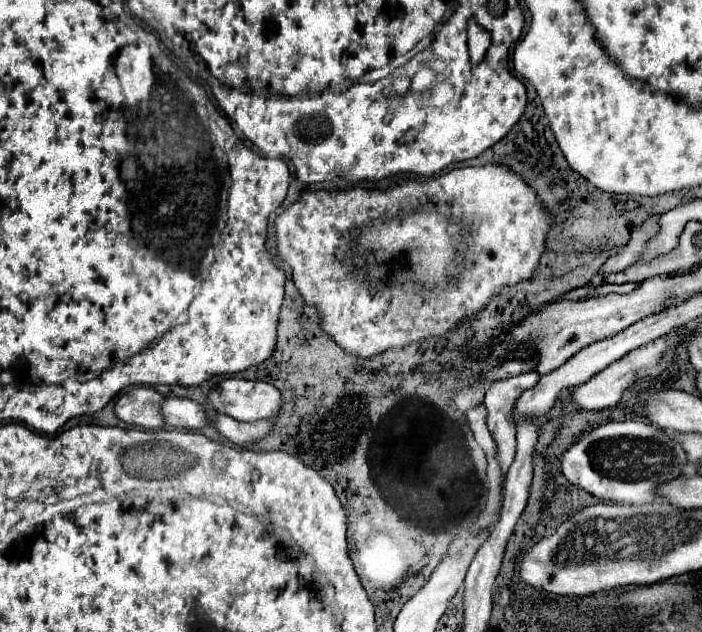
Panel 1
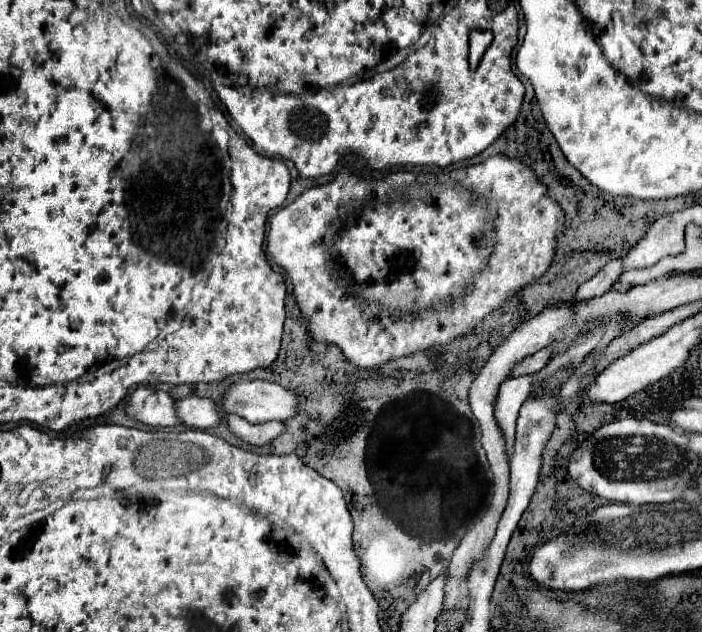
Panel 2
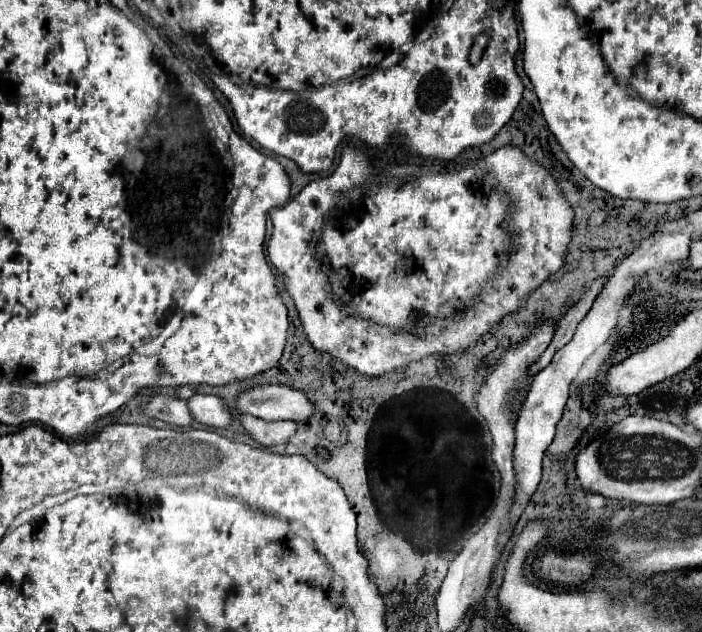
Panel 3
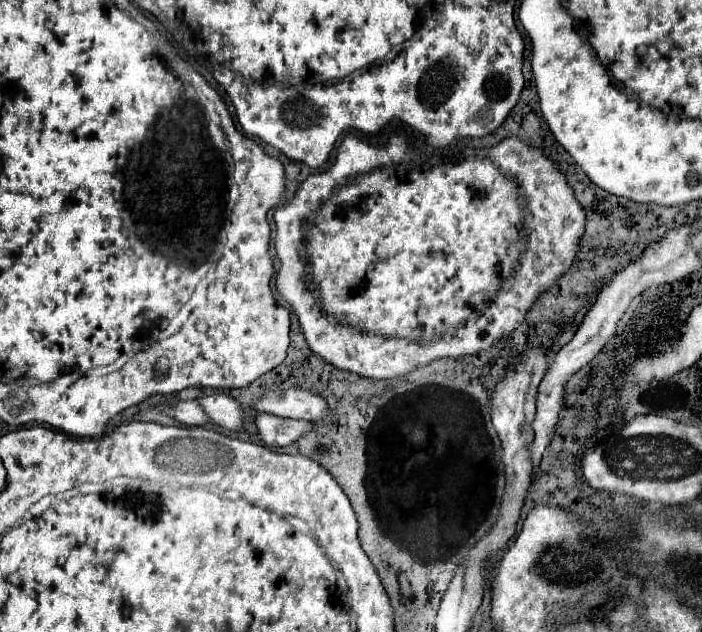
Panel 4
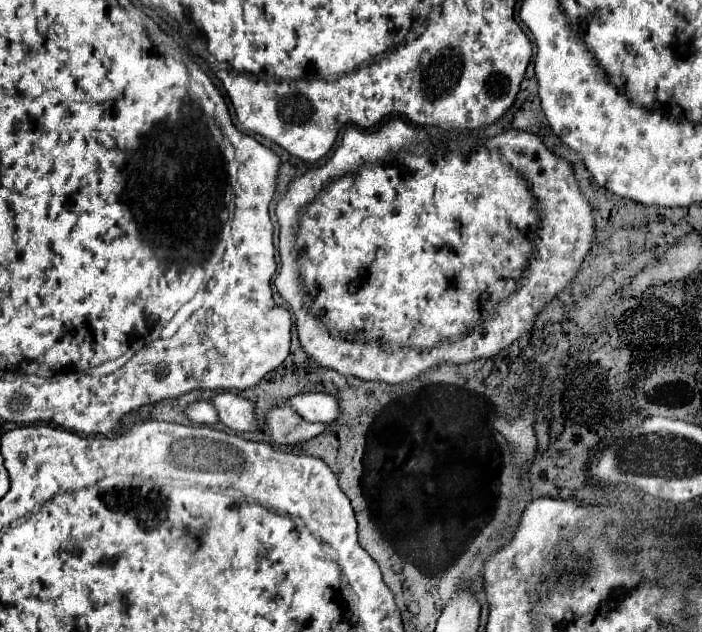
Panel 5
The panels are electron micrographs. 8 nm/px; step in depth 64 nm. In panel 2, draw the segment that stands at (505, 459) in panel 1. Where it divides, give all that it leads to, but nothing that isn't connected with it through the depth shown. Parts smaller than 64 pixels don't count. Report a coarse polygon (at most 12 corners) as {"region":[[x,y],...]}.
{"region":[[534,374],[508,378],[494,398],[494,420],[508,456],[514,448],[520,404],[532,392]]}

